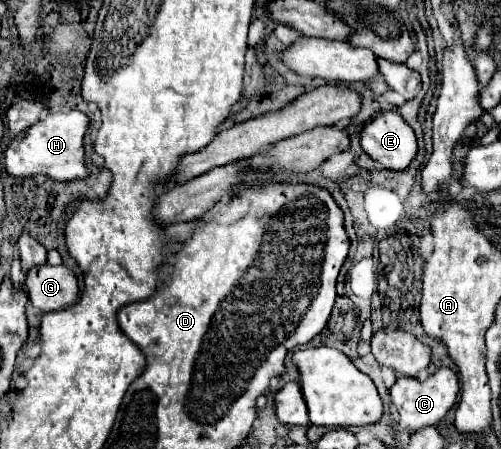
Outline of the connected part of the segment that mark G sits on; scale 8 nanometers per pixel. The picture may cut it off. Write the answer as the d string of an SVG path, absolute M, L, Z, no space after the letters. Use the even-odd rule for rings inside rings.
M40 265L26 273L28 297L40 311L60 311L78 299L78 279L66 265Z

